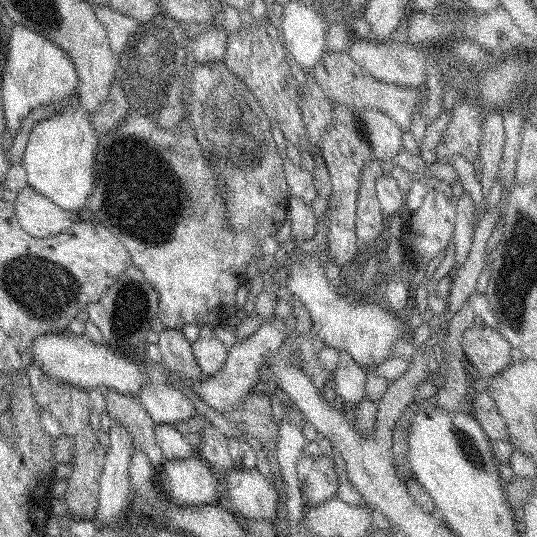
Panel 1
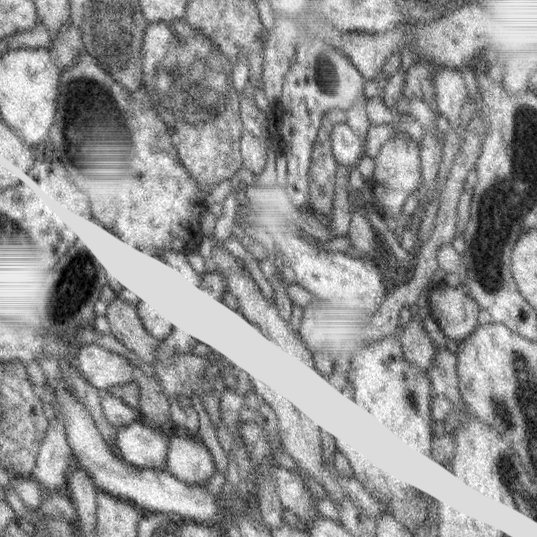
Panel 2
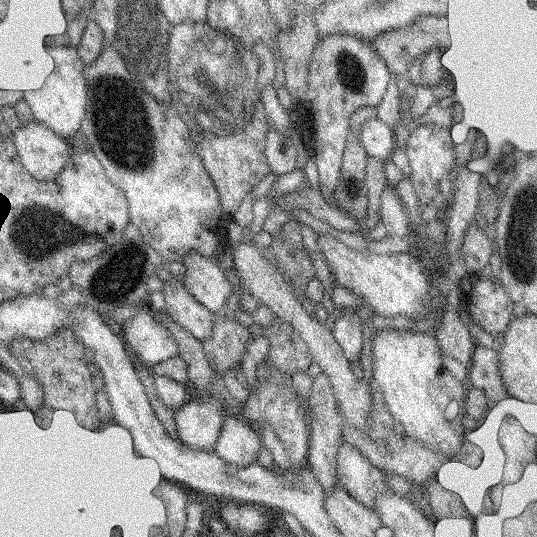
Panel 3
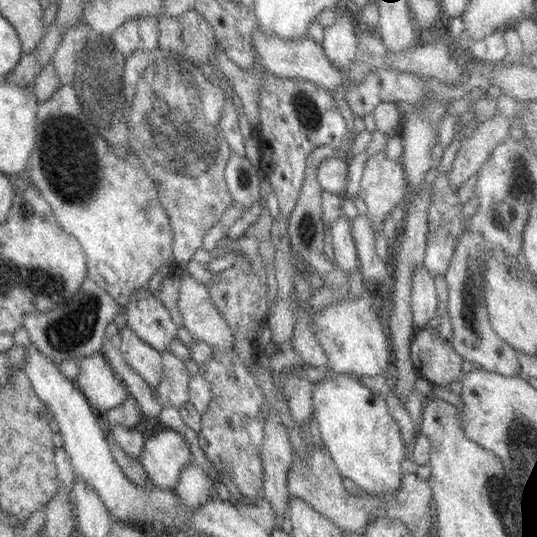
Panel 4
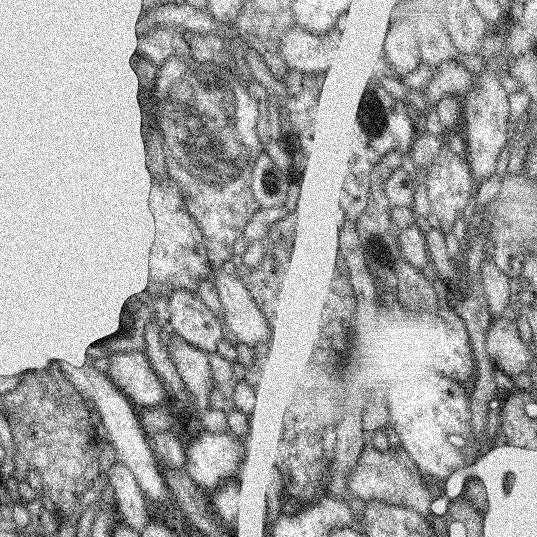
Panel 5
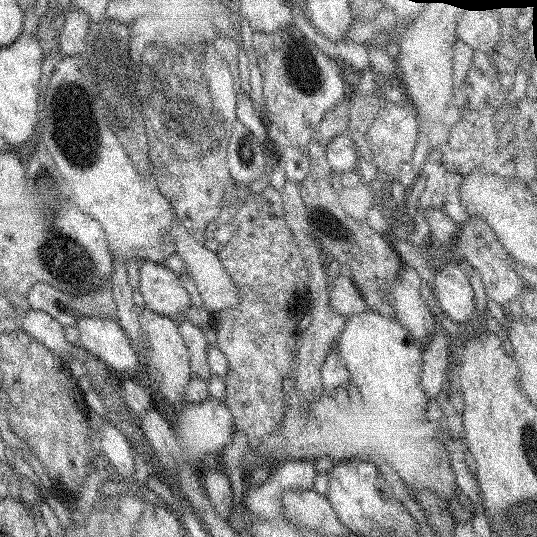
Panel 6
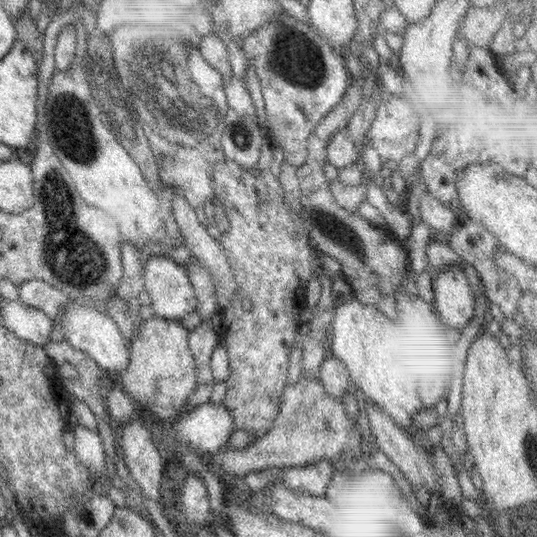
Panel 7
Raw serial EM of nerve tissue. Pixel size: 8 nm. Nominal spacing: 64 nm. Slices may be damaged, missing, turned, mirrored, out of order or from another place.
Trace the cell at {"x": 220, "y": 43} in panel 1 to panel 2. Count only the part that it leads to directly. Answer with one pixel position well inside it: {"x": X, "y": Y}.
{"x": 160, "y": 6}

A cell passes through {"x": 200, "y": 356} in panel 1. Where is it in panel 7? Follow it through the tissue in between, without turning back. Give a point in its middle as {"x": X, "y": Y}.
{"x": 168, "y": 289}

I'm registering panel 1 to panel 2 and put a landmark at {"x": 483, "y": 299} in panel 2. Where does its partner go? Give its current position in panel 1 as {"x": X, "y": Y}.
{"x": 509, "y": 336}

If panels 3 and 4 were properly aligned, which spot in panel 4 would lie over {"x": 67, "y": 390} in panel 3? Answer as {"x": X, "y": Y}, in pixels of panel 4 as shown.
{"x": 28, "y": 448}

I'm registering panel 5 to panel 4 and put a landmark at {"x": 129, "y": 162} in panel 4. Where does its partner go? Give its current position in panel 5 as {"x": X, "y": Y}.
{"x": 163, "y": 169}

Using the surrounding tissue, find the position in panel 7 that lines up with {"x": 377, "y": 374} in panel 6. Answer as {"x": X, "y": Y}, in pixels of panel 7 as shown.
{"x": 378, "y": 374}

